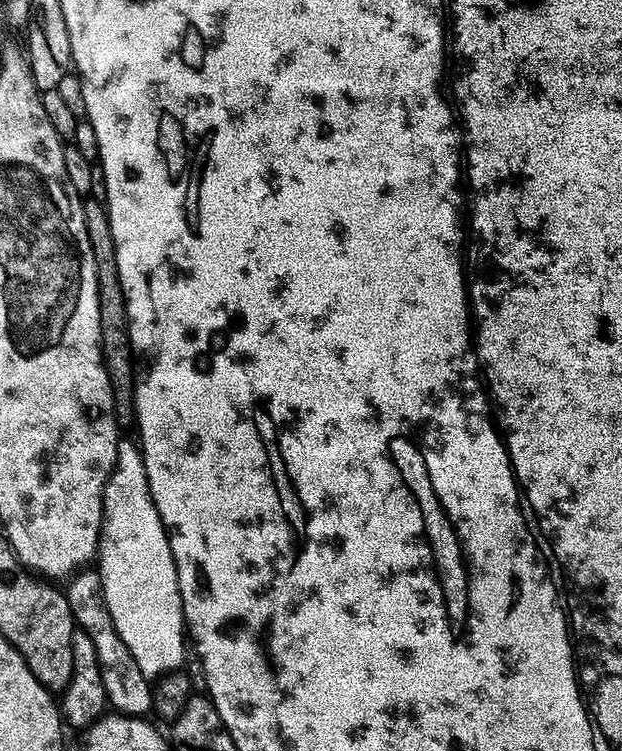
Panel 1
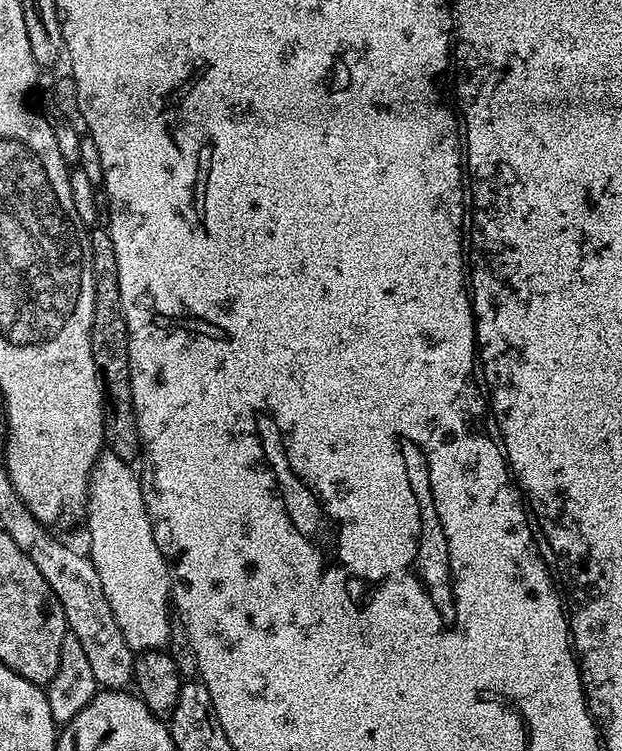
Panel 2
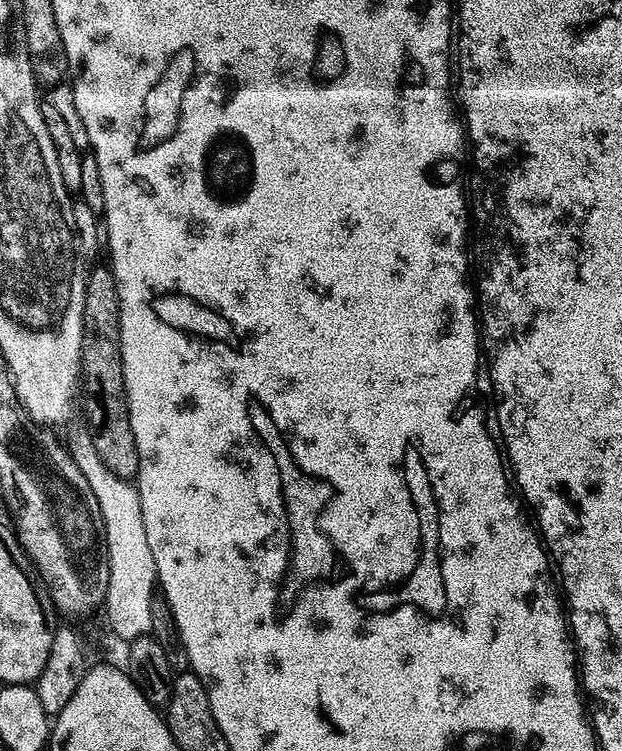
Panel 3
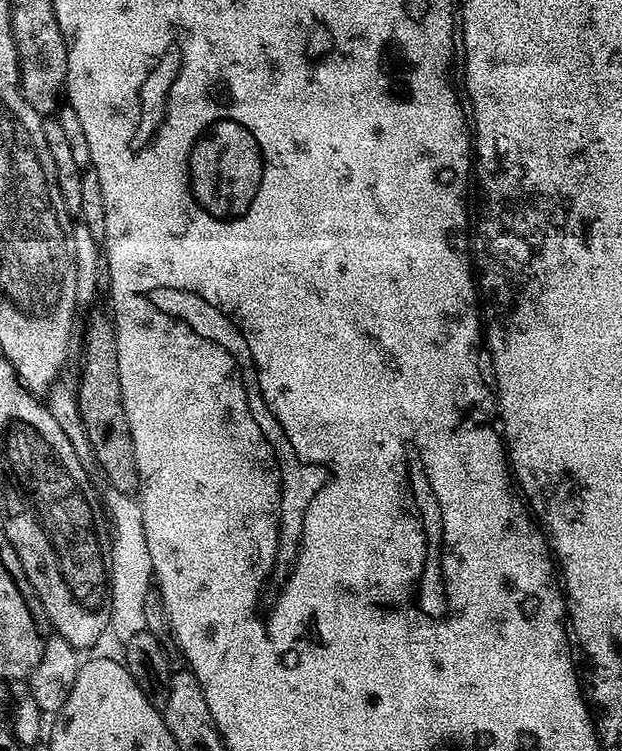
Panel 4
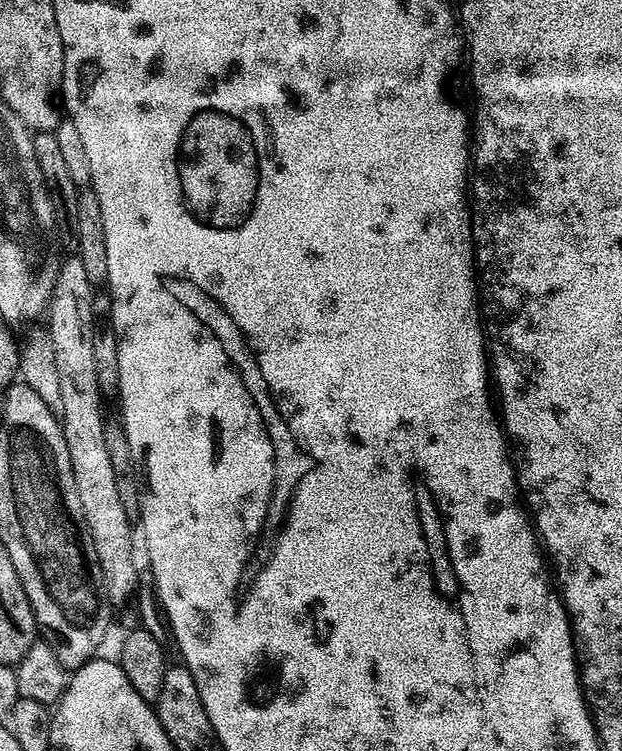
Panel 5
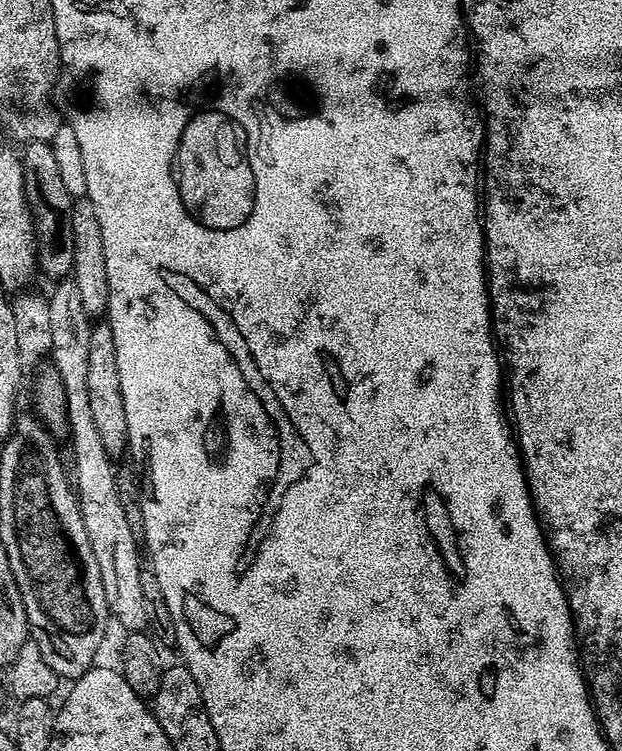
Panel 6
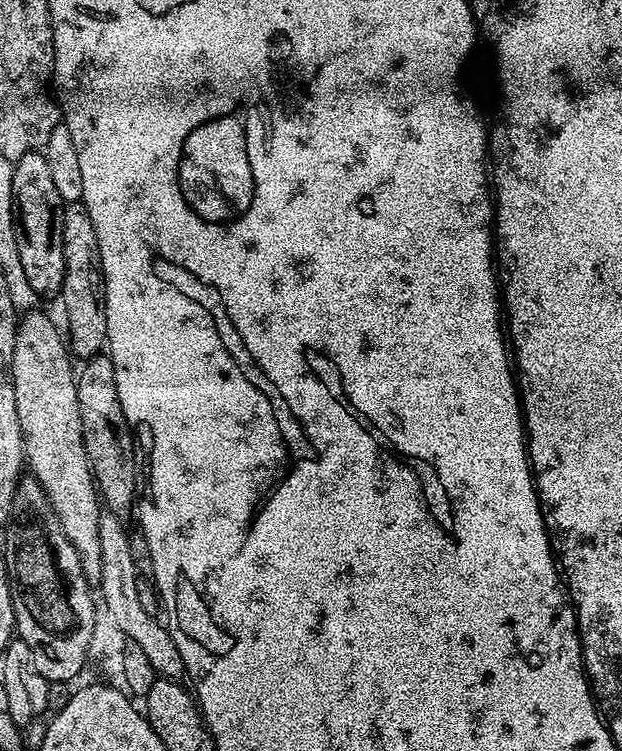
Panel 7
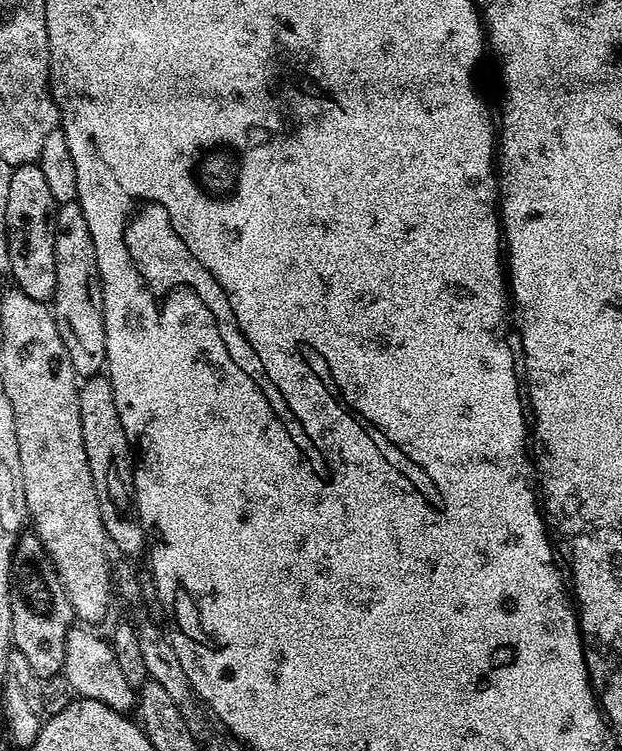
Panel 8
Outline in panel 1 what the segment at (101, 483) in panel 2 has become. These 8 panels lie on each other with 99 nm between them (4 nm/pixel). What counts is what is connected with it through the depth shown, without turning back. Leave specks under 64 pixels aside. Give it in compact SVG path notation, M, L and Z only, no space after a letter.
M128 438L121 439L118 447L116 447L116 465L110 474L110 478L104 487L102 494L102 526L100 527L100 546L98 549L98 571L101 578L101 588L104 591L105 604L109 608L110 616L113 618L114 630L118 630L118 638L122 638L122 642L126 642L126 650L130 650L130 654L134 654L134 658L138 662L138 670L142 670L142 674L149 678L159 678L165 672L174 672L181 667L180 664L184 660L184 644L186 648L186 625L184 623L184 607L182 606L182 598L178 590L178 574L176 573L176 563L174 562L174 554L170 550L170 542L168 541L168 532L162 526L162 518L158 514L158 510L154 506L154 498L150 494L150 486L146 478L146 466L144 465L144 454L140 451L135 443L132 444Z

